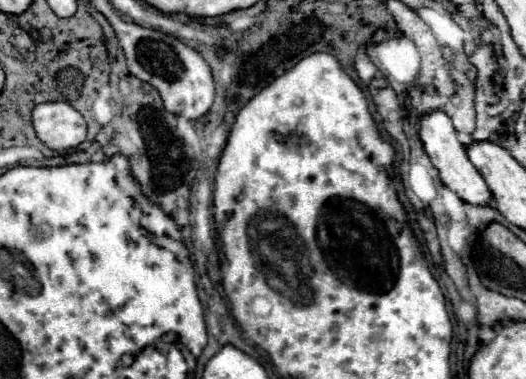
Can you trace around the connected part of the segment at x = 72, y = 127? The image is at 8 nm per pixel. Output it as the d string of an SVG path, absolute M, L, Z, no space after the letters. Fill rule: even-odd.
M43 102L33 108L33 126L39 140L51 150L79 146L87 136L85 118L67 102Z

